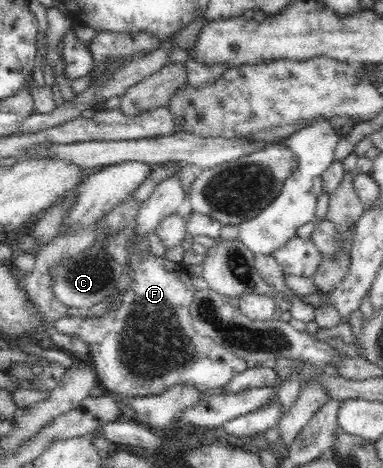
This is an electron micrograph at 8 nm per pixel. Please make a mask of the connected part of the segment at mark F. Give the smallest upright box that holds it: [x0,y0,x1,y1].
[55,249,249,398]

